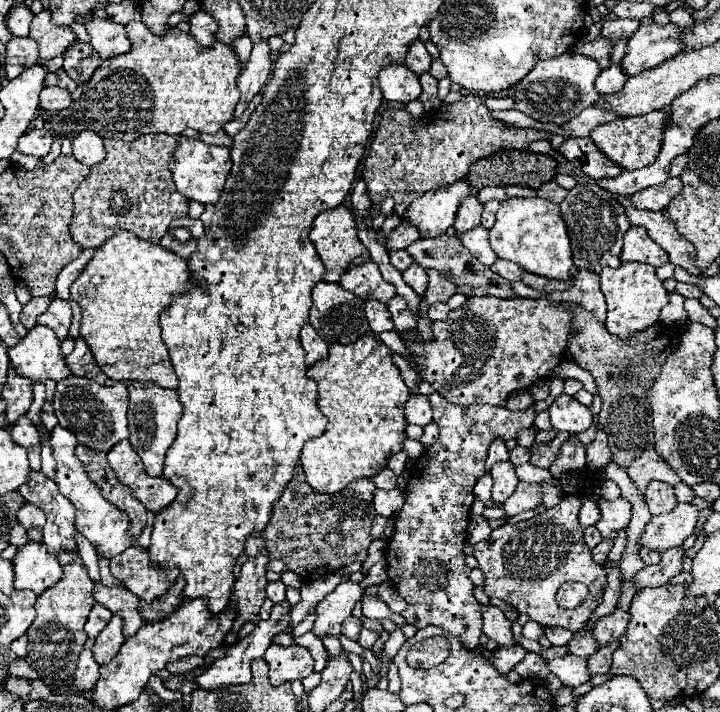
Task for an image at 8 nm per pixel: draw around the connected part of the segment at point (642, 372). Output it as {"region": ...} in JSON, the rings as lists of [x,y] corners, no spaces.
{"region":[[[571,302],[565,304],[573,312],[573,326],[579,328],[577,334],[569,338],[569,352],[575,362],[591,372],[597,382],[597,392],[603,400],[603,408],[597,416],[603,432],[609,438],[609,450],[613,454],[613,462],[621,468],[629,468],[641,452],[655,442],[653,438],[653,412],[649,402],[649,388],[659,378],[665,360],[677,352],[679,348],[679,330],[685,326],[673,328],[663,322],[657,322],[649,330],[635,334],[629,340],[621,340],[607,332],[605,324],[601,324],[587,310],[573,308]]]}

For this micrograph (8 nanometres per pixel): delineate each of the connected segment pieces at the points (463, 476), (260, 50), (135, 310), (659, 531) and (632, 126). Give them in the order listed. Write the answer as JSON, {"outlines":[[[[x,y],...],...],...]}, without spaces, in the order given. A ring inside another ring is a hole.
{"outlines":[[[[437,392],[429,396],[433,408],[433,422],[439,428],[437,442],[423,452],[411,466],[409,484],[405,488],[405,504],[401,512],[395,516],[395,534],[387,548],[387,564],[389,564],[389,580],[395,584],[399,596],[407,602],[407,608],[401,616],[407,624],[415,628],[425,626],[441,626],[449,634],[457,636],[465,646],[477,648],[481,636],[481,604],[473,596],[473,582],[469,580],[469,568],[465,566],[465,530],[471,516],[471,504],[475,500],[473,486],[479,476],[485,474],[485,460],[493,440],[505,438],[511,440],[519,430],[533,426],[535,406],[529,406],[521,412],[511,412],[507,408],[489,406],[489,404],[473,404],[473,406],[455,406],[445,402]]],[[[257,42],[253,46],[253,52],[251,52],[251,58],[249,62],[243,66],[241,74],[239,74],[239,90],[241,90],[241,98],[237,102],[237,110],[235,110],[235,118],[239,118],[249,102],[253,100],[255,94],[259,94],[269,78],[269,72],[271,72],[271,50],[269,50],[269,44],[267,42]]],[[[115,232],[95,250],[89,264],[71,286],[71,298],[81,306],[81,338],[87,342],[99,368],[113,382],[155,382],[177,388],[165,342],[159,342],[159,314],[175,294],[191,288],[191,272],[183,258],[159,244],[137,240],[135,234]]],[[[677,504],[671,512],[651,516],[639,538],[639,546],[657,552],[681,546],[687,536],[695,534],[697,516],[699,510],[693,504]]],[[[655,110],[655,112],[643,114],[643,116],[633,116],[633,118],[617,118],[613,122],[597,126],[591,134],[591,140],[609,160],[613,160],[623,170],[637,170],[637,168],[649,166],[657,160],[657,156],[661,152],[667,118],[669,118],[669,114],[665,110]]]]}

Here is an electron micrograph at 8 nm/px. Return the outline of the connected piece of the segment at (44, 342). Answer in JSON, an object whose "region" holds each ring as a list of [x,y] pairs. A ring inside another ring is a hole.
{"region":[[[35,326],[19,340],[17,346],[9,348],[9,360],[17,374],[33,380],[33,382],[45,382],[49,380],[63,380],[69,376],[69,368],[65,364],[65,358],[59,354],[61,342],[53,338],[53,330],[45,326]]]}

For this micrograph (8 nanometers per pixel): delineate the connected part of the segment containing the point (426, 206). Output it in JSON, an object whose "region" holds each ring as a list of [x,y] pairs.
{"region":[[[467,180],[449,184],[447,188],[431,190],[423,194],[409,206],[405,212],[405,222],[415,226],[421,232],[421,238],[437,238],[453,224],[457,206],[465,196],[471,194]]]}

